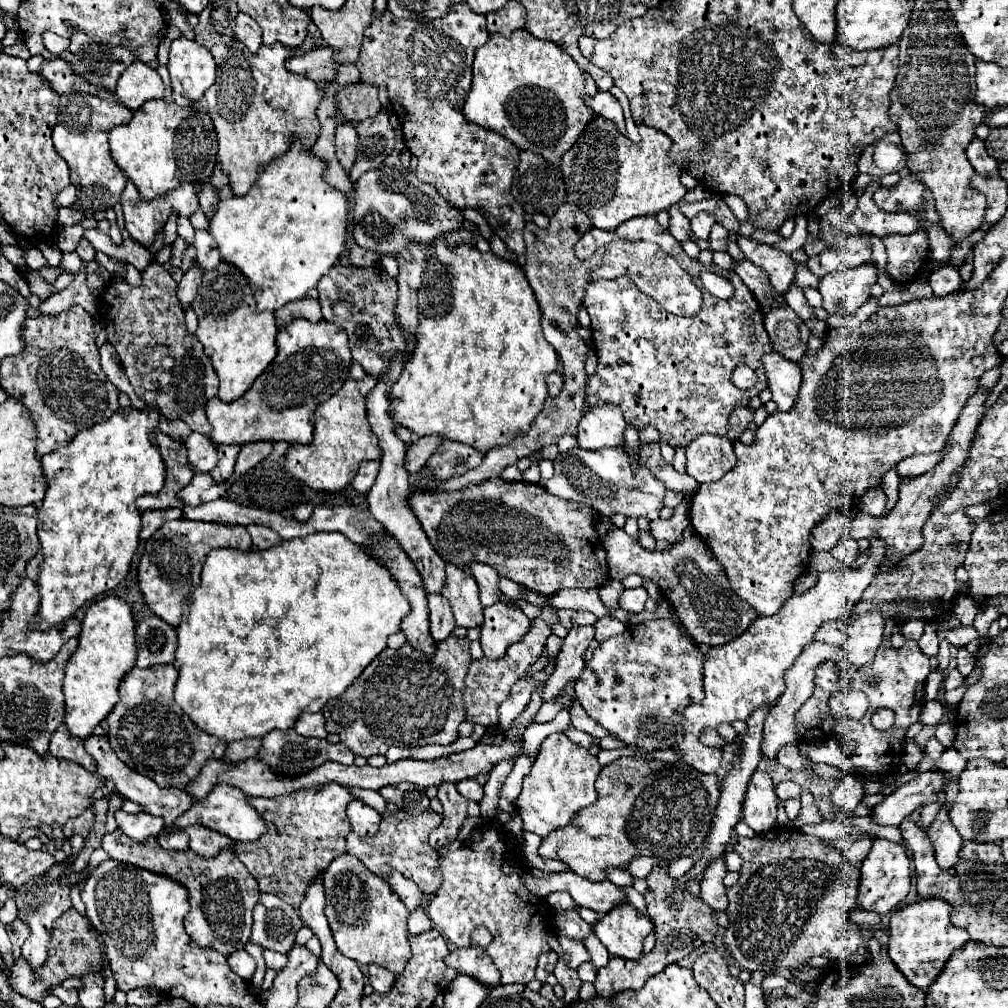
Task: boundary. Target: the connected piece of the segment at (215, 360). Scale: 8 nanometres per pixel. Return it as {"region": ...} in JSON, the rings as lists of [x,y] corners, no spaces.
{"region":[[[220,262],[214,270],[204,274],[192,310],[198,316],[196,336],[220,378],[218,398],[222,402],[238,400],[276,356],[278,326],[274,322],[274,312],[256,312],[248,280],[226,262]]]}

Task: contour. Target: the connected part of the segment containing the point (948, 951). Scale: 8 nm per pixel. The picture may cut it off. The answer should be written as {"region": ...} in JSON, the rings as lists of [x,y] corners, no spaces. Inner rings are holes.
{"region":[[[930,898],[930,900],[920,900],[910,906],[904,906],[890,918],[888,956],[894,962],[894,966],[904,974],[904,978],[912,986],[916,986],[924,992],[936,980],[936,976],[942,972],[942,968],[948,962],[948,958],[952,956],[952,952],[964,948],[966,942],[970,940],[966,930],[950,924],[950,910],[952,910],[952,906],[948,902]]]}

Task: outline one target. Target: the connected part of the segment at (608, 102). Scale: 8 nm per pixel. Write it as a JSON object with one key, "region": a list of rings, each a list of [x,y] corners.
{"region":[[[598,92],[596,96],[588,96],[584,102],[586,102],[586,106],[592,108],[598,116],[608,118],[610,122],[614,122],[616,128],[620,130],[620,134],[626,134],[620,102],[618,102],[610,92]]]}

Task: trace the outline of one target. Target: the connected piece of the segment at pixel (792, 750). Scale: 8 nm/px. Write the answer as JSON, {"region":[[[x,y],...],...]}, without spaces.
{"region":[[[798,742],[786,744],[786,746],[784,746],[784,754],[778,754],[776,760],[778,760],[784,768],[788,768],[788,770],[802,770],[802,768],[806,768],[806,764],[812,766],[812,760],[800,754]]]}

